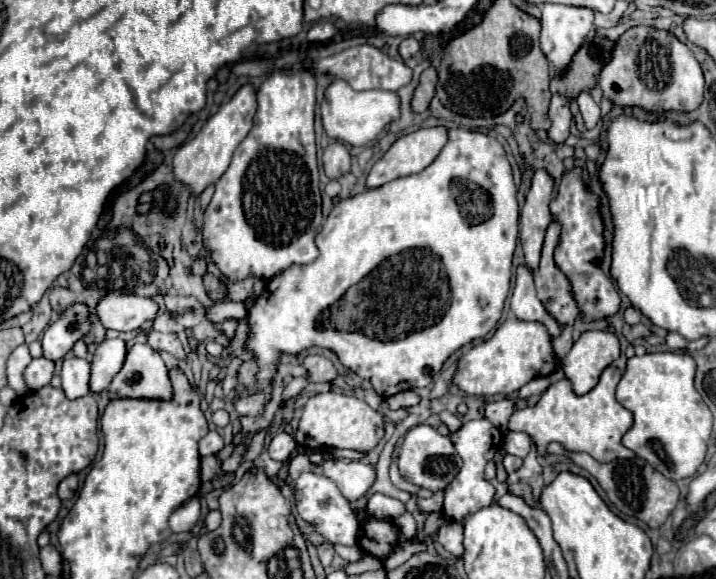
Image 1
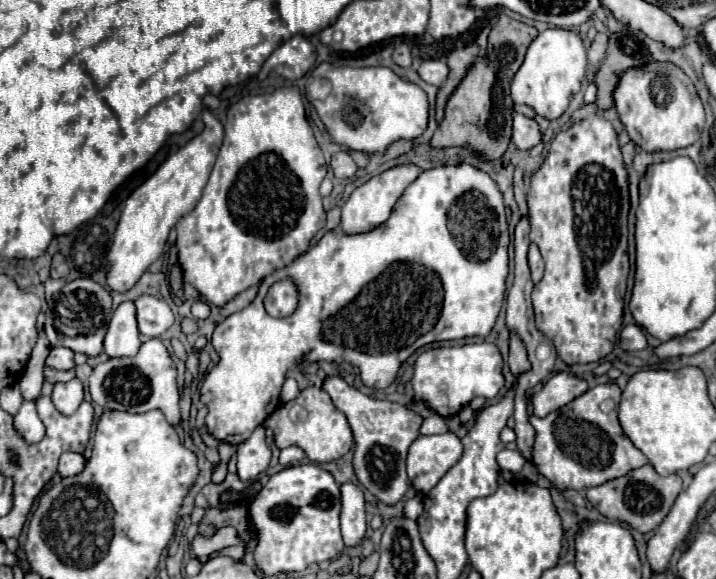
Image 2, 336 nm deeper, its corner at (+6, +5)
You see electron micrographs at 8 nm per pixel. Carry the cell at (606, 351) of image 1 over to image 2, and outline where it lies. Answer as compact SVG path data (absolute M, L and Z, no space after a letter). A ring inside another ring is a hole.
M560 372L556 376L552 376L542 390L538 390L532 398L532 412L538 418L548 416L550 412L566 406L568 402L572 402L574 398L582 395L588 390L588 385L584 380L574 378L568 372Z

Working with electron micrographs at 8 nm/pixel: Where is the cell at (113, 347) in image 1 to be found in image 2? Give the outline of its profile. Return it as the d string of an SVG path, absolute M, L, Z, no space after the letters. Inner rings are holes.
M132 300L122 302L110 320L104 338L104 352L108 356L136 356L140 344L142 340L136 324L136 306Z

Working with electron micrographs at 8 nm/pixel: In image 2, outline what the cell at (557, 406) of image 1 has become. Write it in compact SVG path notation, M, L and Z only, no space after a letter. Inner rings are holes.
M600 384L590 388L570 404L552 412L546 418L530 416L530 424L536 430L532 446L532 462L544 474L552 486L560 492L564 490L584 490L600 486L608 480L620 478L630 470L644 466L646 456L630 442L618 422L620 388L610 384Z

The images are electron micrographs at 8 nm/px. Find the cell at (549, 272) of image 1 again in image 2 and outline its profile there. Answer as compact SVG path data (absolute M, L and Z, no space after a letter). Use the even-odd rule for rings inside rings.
M530 244L528 248L528 266L530 266L530 272L532 272L532 282L540 282L542 274L544 274L544 260L540 256L540 250L536 244Z

